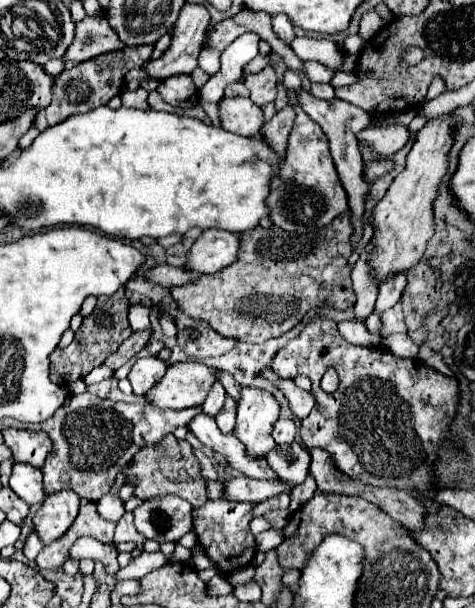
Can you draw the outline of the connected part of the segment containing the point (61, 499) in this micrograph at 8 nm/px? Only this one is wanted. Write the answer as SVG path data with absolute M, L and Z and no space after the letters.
M60 491L48 495L42 507L34 515L34 529L38 531L42 543L52 543L62 537L78 515L80 497L74 491Z

